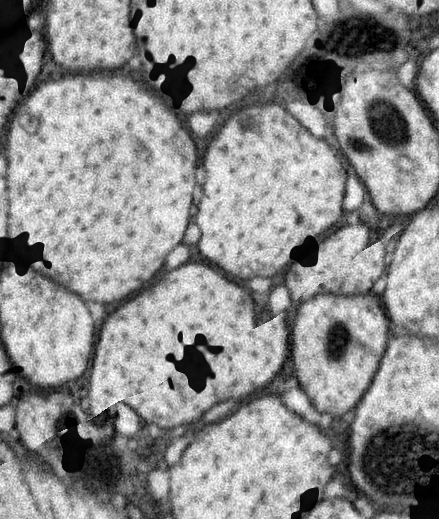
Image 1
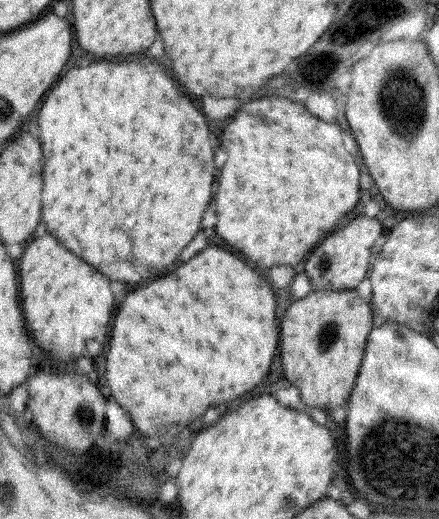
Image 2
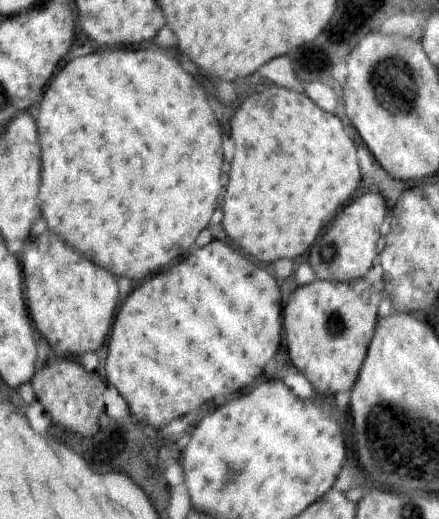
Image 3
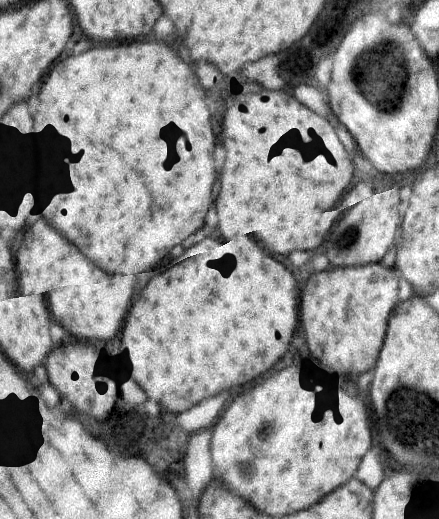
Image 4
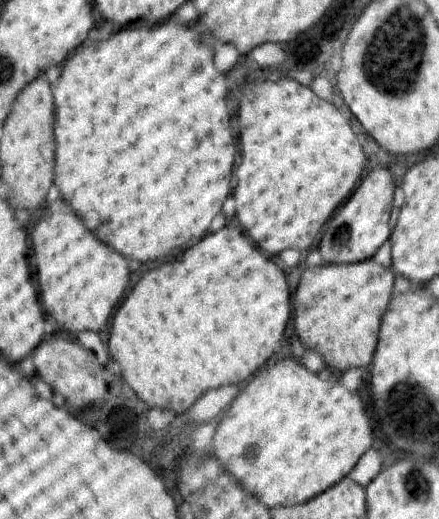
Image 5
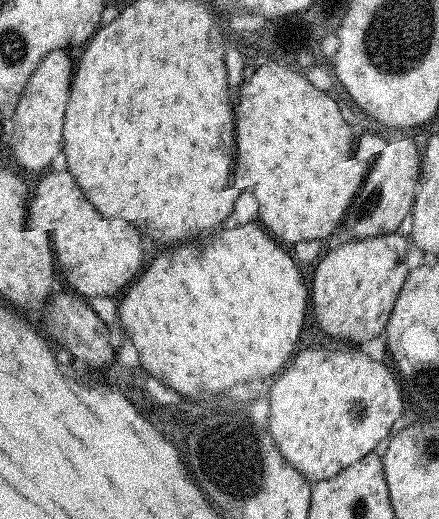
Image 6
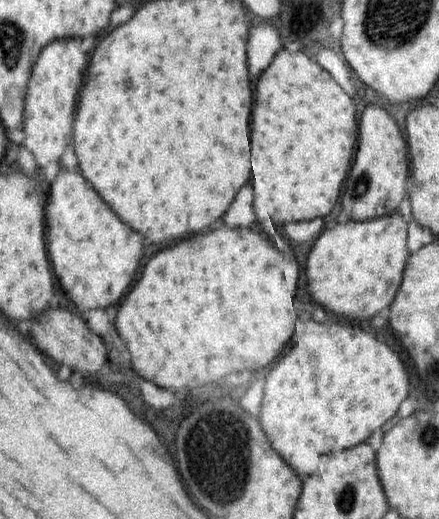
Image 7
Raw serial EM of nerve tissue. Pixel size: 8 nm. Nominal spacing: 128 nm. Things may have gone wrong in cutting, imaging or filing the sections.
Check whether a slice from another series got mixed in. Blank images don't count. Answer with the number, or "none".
none

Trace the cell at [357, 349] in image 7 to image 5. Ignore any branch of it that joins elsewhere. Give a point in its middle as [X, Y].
[289, 436]

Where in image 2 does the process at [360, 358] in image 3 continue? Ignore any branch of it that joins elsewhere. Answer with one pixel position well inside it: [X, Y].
[325, 335]

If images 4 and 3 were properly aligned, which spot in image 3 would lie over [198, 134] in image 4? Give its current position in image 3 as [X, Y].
[210, 129]

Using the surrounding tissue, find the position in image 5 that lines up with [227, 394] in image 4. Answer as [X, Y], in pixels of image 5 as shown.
[215, 399]

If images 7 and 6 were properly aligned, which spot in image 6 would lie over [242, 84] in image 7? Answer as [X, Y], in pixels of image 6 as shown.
[229, 93]

